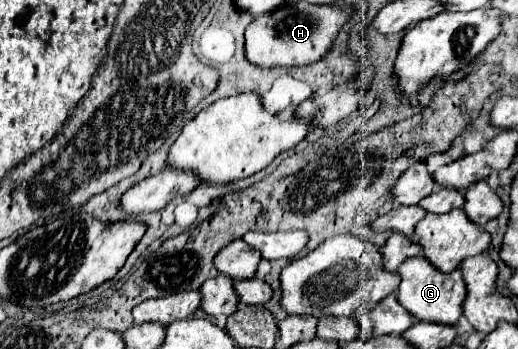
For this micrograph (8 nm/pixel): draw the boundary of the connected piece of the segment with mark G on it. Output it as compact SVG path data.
M410 258L400 268L396 268L396 274L400 276L400 286L396 292L396 300L404 306L404 310L422 322L434 322L434 324L456 324L462 316L462 302L466 296L466 286L462 282L460 268L450 274L438 272L432 264L428 264L426 258Z

